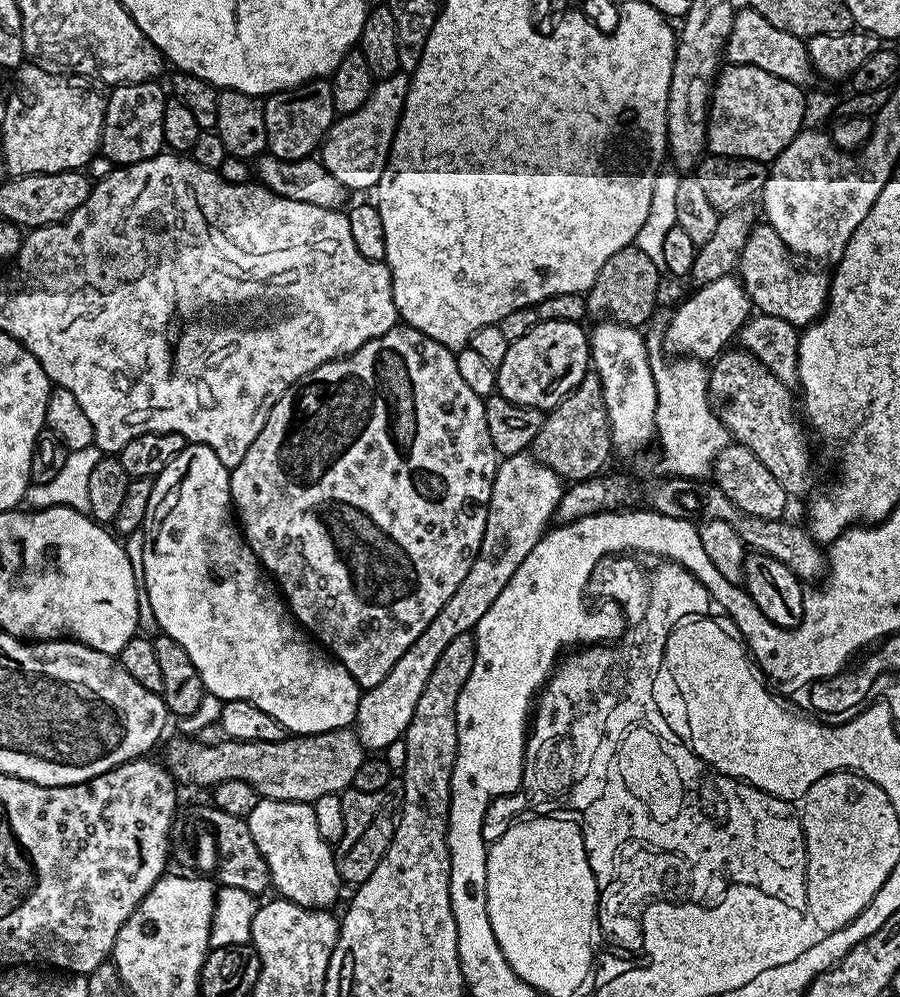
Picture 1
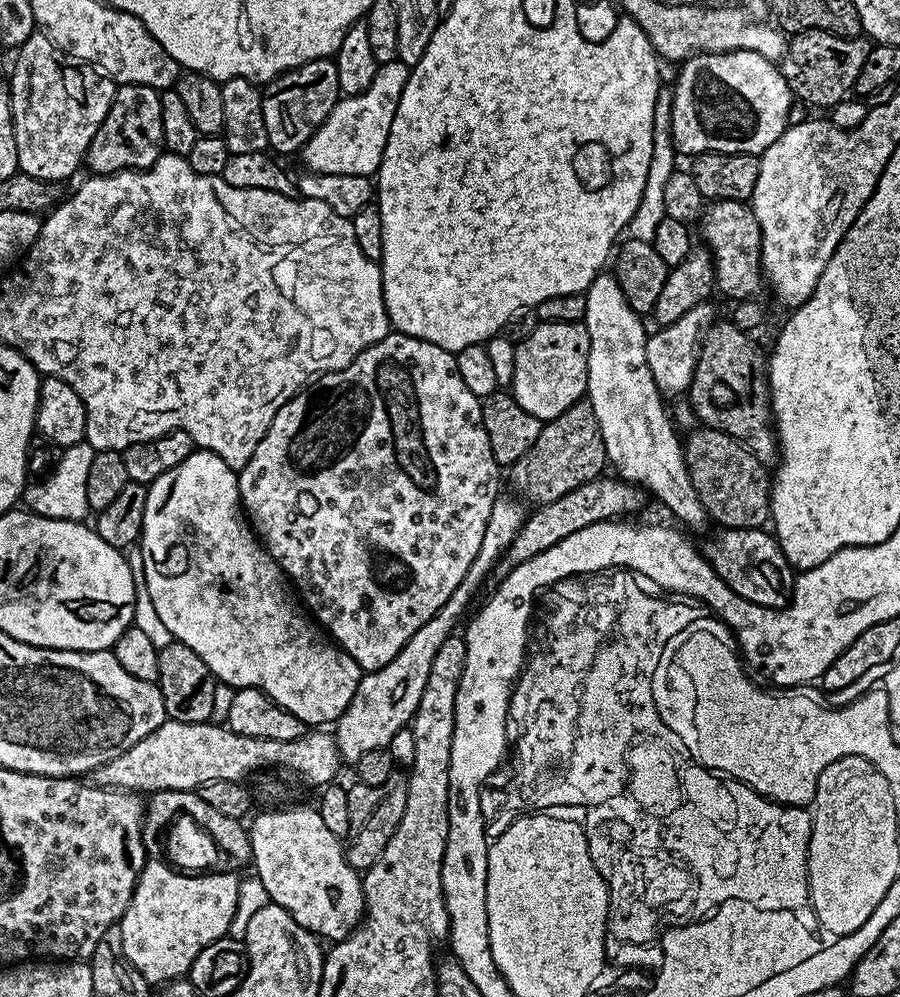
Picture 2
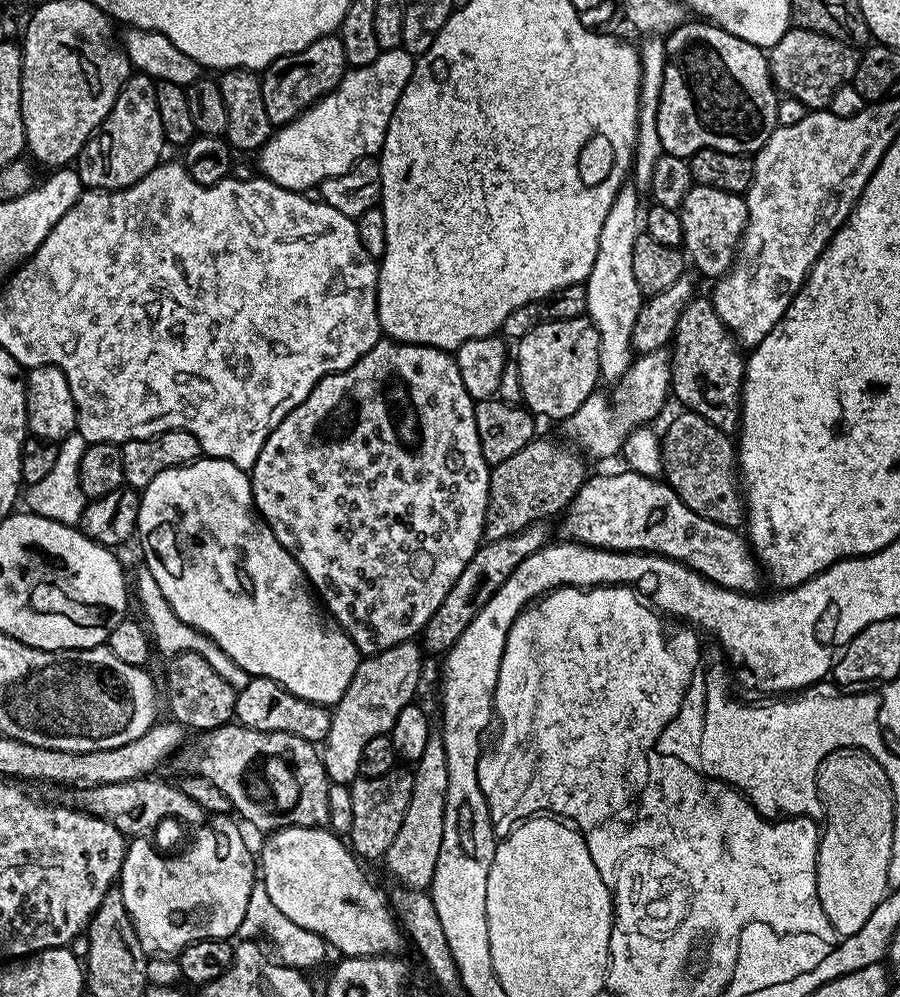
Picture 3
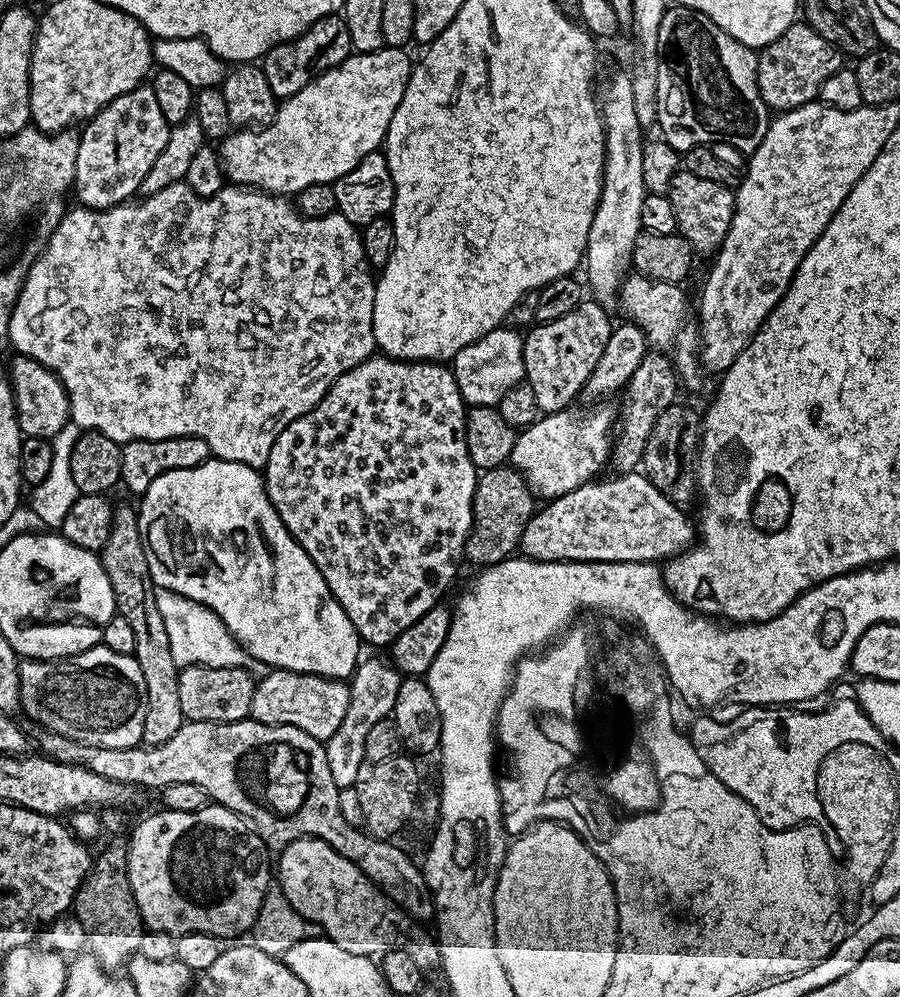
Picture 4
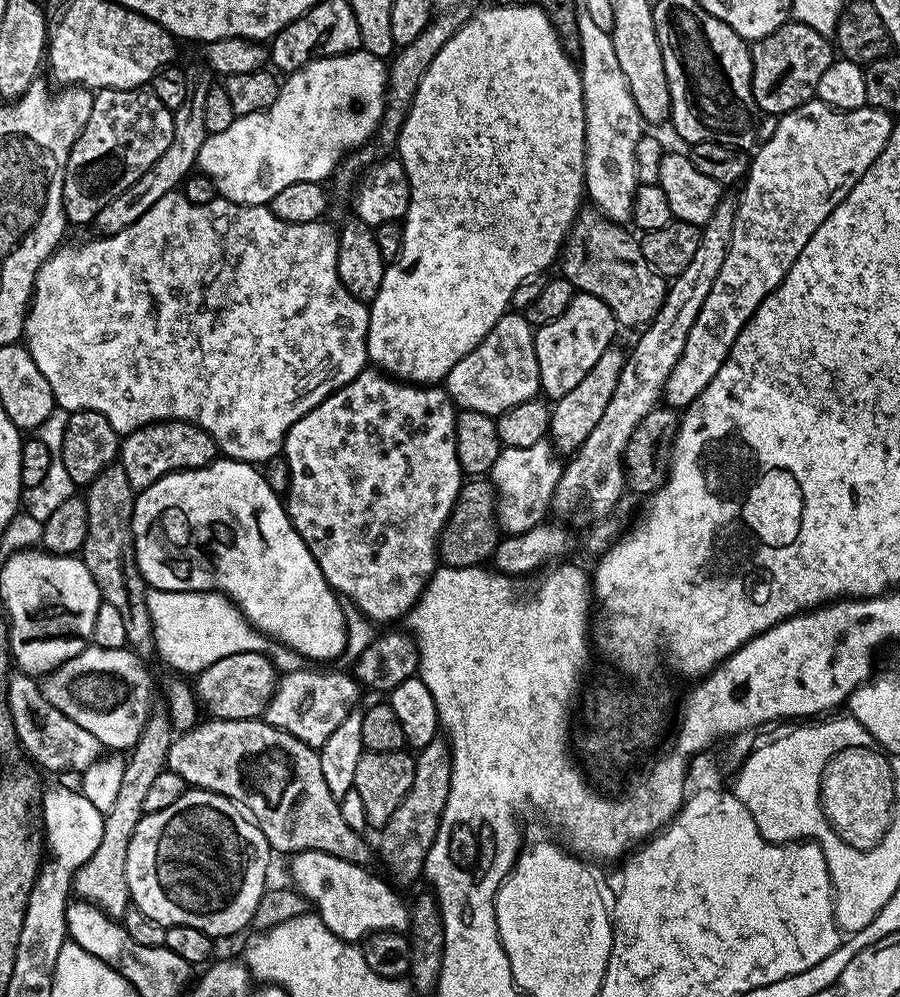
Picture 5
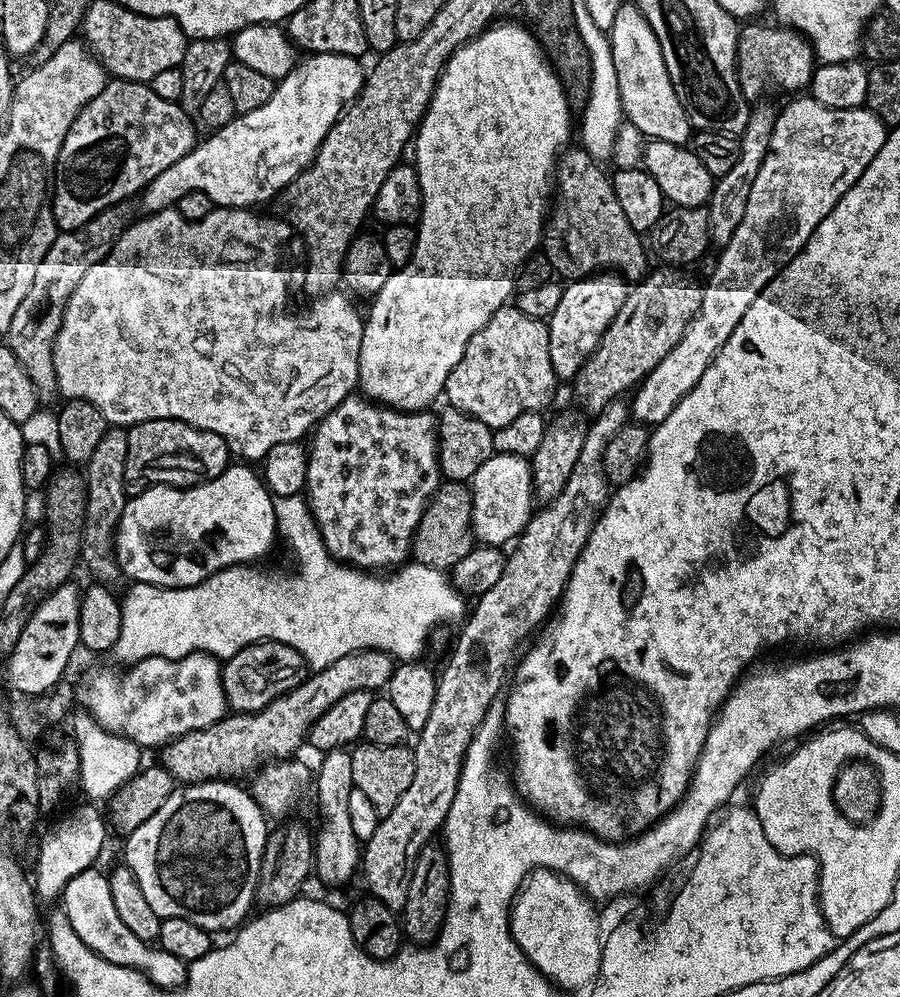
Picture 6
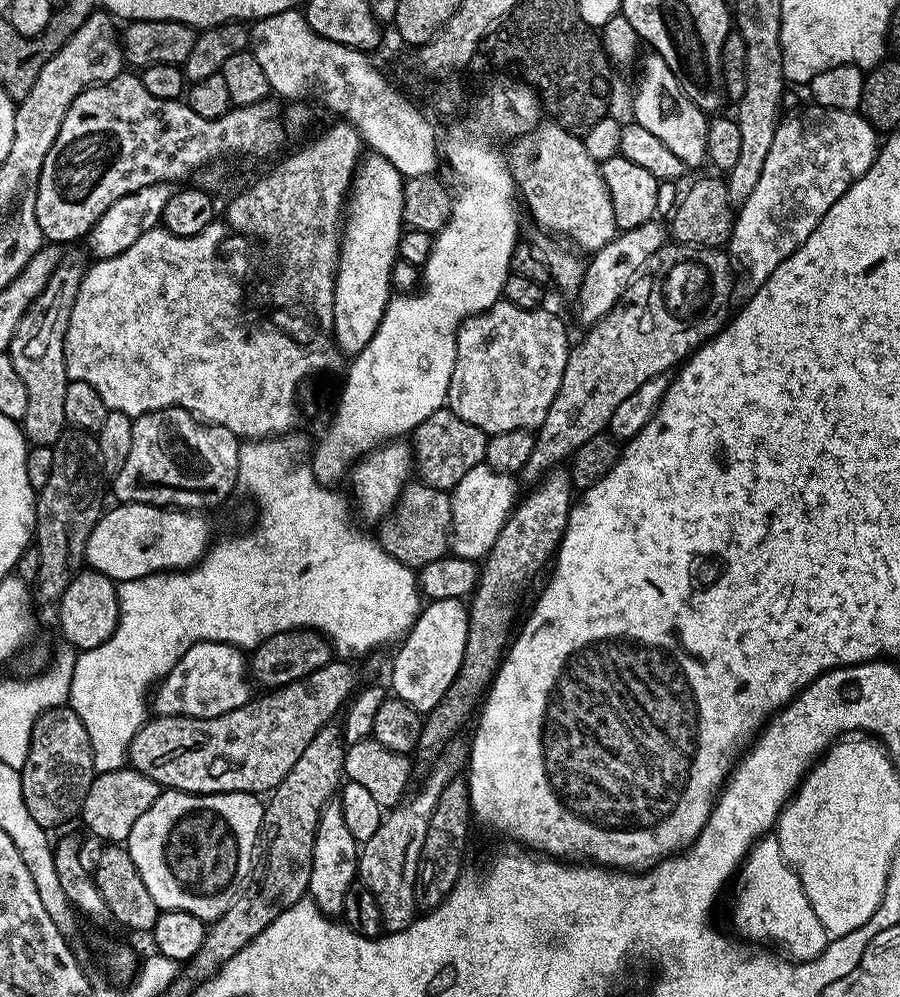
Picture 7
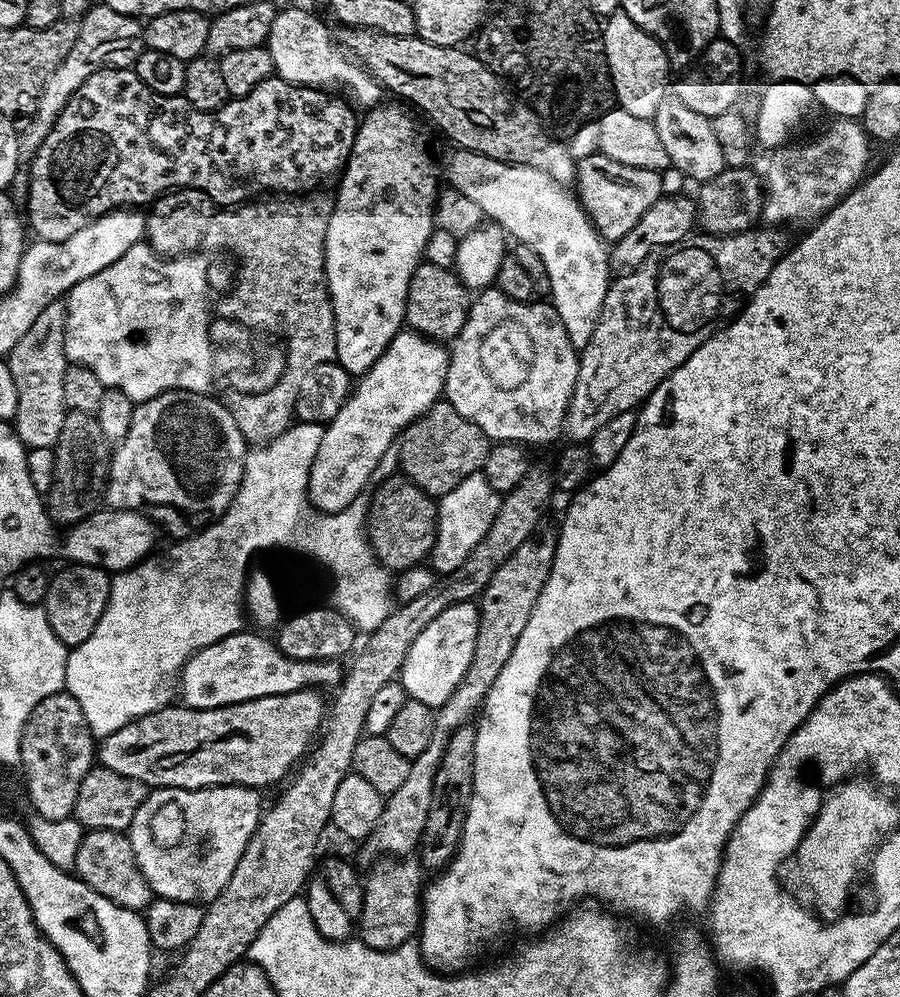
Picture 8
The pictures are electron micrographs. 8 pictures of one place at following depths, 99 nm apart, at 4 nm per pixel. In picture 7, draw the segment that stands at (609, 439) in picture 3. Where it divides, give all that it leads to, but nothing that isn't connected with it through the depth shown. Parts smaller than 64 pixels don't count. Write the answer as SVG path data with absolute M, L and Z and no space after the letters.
M482 463L469 470L466 478L451 489L452 497L452 538L450 552L467 560L483 561L492 551L494 542L504 529L504 524L512 515L518 503L517 481L509 473L495 472L488 464Z

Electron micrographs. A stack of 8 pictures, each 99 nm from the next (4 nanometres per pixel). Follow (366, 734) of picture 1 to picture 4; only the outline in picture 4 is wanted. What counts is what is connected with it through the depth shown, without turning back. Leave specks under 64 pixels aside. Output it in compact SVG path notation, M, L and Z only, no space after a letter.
M361 659L356 671L350 677L348 693L350 702L346 706L346 718L342 718L342 726L334 730L332 737L326 741L326 758L330 762L330 774L334 774L334 782L342 788L355 785L358 766L364 764L364 747L366 734L378 722L391 717L402 676L391 663L382 660Z

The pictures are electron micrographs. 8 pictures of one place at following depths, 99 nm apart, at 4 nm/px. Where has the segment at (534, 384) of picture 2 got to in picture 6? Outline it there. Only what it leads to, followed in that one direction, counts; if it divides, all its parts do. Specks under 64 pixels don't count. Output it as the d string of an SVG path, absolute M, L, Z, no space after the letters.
M608 270L564 284L562 299L558 301L554 314L546 321L550 334L550 362L554 366L557 381L571 381L580 373L580 367L596 349L610 322L614 322L618 310L622 310L622 302L629 291L624 277Z

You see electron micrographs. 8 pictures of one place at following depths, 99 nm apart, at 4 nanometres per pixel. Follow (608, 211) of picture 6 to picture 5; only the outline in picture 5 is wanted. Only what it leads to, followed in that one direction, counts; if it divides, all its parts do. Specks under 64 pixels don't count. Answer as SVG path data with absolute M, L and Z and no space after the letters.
M595 210L581 211L564 239L558 268L576 287L577 293L585 292L594 298L602 298L602 302L610 306L621 329L639 329L651 324L658 314L664 301L666 280L653 270L650 262L646 262L639 239L624 228L627 227L623 223L613 222Z

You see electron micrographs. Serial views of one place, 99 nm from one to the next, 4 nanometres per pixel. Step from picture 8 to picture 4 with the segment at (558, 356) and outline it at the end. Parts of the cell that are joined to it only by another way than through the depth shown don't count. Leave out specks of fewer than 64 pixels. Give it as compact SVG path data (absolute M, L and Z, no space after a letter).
M501 326L490 330L482 338L470 342L450 362L458 390L465 405L496 406L514 386L525 383L524 336L515 327Z

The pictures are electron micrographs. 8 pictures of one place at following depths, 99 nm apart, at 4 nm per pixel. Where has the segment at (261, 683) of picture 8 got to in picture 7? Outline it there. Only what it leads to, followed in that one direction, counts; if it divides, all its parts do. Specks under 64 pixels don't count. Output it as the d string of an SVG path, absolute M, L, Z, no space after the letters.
M207 640L192 644L190 650L182 654L179 662L155 685L150 704L161 716L218 718L218 714L238 710L253 699L251 687L250 664L245 653L233 644Z

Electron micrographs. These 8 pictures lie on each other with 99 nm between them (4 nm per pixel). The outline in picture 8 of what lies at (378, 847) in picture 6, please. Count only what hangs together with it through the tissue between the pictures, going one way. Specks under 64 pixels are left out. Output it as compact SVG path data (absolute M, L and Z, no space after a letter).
M382 858L371 868L372 873L363 881L364 901L358 918L358 939L374 950L394 950L409 943L420 931L422 865L416 858Z

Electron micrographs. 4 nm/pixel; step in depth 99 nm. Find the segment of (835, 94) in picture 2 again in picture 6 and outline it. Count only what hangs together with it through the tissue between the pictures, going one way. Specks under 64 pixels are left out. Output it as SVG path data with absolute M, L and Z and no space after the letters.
M748 22L740 28L736 47L736 73L744 97L750 102L759 101L763 97L760 95L768 87L792 92L788 94L796 94L807 89L812 82L812 73L818 67L816 53L810 41L793 28L787 26L770 28L766 24L756 23L760 22Z

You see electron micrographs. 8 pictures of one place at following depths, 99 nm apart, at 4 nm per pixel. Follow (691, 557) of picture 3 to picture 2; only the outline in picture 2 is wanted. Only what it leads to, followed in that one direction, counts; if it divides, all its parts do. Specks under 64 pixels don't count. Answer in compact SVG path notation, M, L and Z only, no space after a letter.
M726 528L717 531L712 544L703 545L702 552L713 570L746 602L767 608L787 608L793 599L792 575L794 569L782 554L775 535L764 528Z

